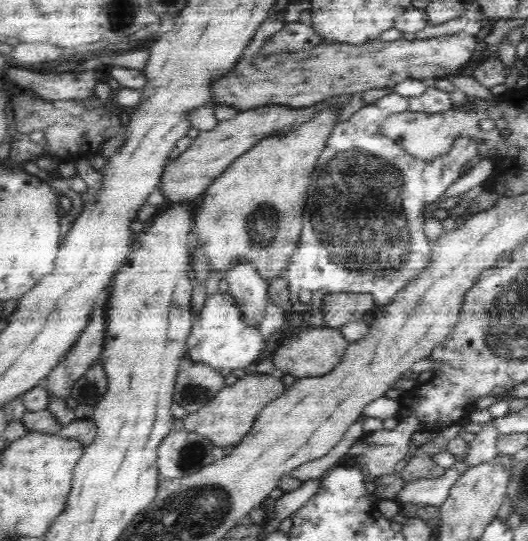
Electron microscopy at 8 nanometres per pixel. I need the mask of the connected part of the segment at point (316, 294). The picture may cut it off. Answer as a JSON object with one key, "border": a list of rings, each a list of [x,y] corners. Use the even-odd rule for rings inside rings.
{"border":[[[429,84],[419,97],[401,97],[393,92],[359,109],[349,121],[335,125],[310,177],[304,209],[305,217],[302,216],[304,229],[299,242],[296,243],[295,251],[289,257],[290,263],[285,271],[290,302],[295,311],[307,311],[321,306],[322,301],[331,292],[370,293],[374,305],[387,305],[395,297],[395,293],[399,293],[399,289],[403,289],[424,269],[433,242],[425,235],[424,221],[427,212],[423,212],[423,207],[443,197],[447,188],[460,178],[461,169],[470,160],[477,158],[479,154],[477,143],[469,137],[456,138],[447,154],[433,158],[431,162],[421,162],[411,154],[407,154],[403,146],[385,137],[381,133],[381,127],[394,114],[405,111],[435,114],[447,109],[456,109],[449,93],[435,89]],[[357,183],[361,183],[359,189],[355,187]],[[301,291],[312,293],[308,305],[299,300]]]}

